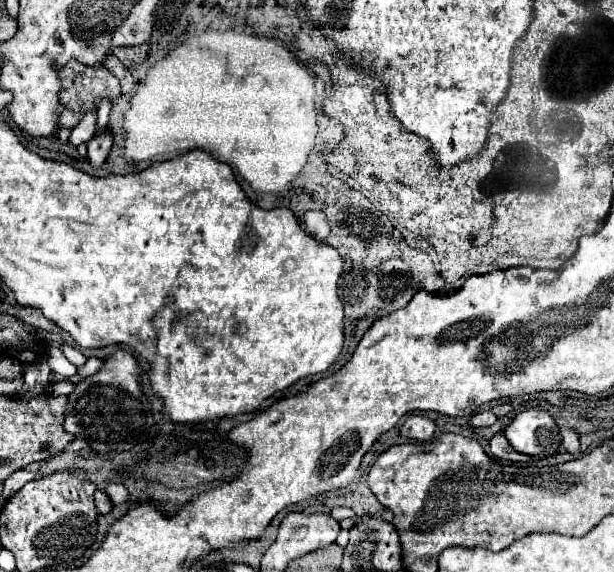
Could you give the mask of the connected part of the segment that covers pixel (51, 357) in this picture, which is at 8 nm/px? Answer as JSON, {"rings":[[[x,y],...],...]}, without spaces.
{"rings":[[[53,346],[47,348],[47,364],[49,364],[51,372],[61,374],[63,378],[71,378],[77,372],[77,368],[63,356],[63,352],[59,348],[53,348]]]}

